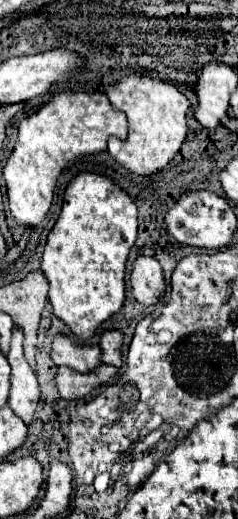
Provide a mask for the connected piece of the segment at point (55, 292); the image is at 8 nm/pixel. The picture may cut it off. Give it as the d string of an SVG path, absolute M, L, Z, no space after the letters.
M77 173L65 189L61 215L47 235L45 251L41 257L41 269L47 273L49 279L49 301L53 305L53 313L65 325L69 325L69 329L81 341L93 339L95 329L123 307L125 261L135 239L137 239L137 205L125 193L125 189L121 189L105 175Z

